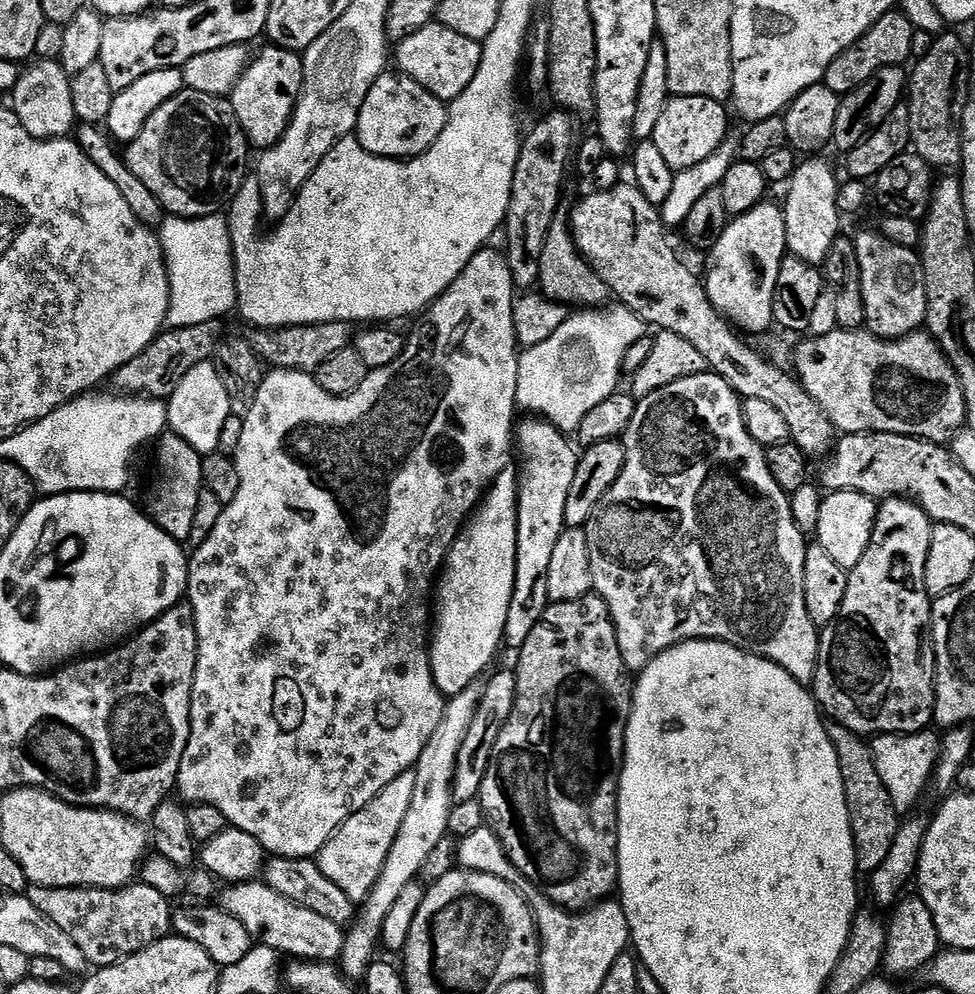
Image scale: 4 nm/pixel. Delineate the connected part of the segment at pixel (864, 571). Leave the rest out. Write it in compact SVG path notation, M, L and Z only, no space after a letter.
M889 498L883 501L866 554L862 554L862 562L847 573L848 585L840 612L823 625L820 632L816 679L810 685L816 703L825 717L865 738L923 732L933 723L936 714L936 655L931 646L926 646L934 603L926 590L926 554L930 554L933 527L934 521L915 500Z

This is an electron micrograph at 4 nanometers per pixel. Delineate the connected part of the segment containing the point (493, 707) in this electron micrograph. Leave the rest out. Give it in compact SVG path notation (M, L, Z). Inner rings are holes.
M493 671L487 677L488 685L486 683L483 685L480 702L476 705L476 711L473 712L472 720L468 723L466 738L458 750L456 776L452 780L452 799L457 804L479 797L482 778L486 774L486 766L488 759L492 756L494 742L498 742L498 734L502 734L502 726L506 726L506 722L510 718L510 710L514 710L515 675L511 671L495 672Z

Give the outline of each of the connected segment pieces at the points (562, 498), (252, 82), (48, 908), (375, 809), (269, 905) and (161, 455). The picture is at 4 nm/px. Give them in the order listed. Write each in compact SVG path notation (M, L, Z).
M524 418L519 421L514 432L514 440L520 444L520 456L524 459L524 469L518 472L518 514L516 515L516 577L514 578L514 594L510 598L510 614L506 614L506 630L504 644L519 650L530 638L530 630L538 626L542 614L549 606L546 578L550 574L550 557L554 554L554 546L558 546L558 538L565 530L566 498L570 498L570 486L574 486L574 474L578 452L568 445L569 437L555 428L543 418Z
M267 47L251 57L251 63L230 93L230 111L235 123L249 145L256 150L263 150L280 141L292 120L304 85L304 62L301 53L291 52L288 48Z
M133 882L124 888L37 888L29 887L26 893L28 900L34 902L34 906L58 930L63 930L82 954L86 954L89 965L99 970L108 968L118 961L124 960L130 954L138 954L146 946L158 942L172 932L172 914L174 911L169 897L164 896L154 886L147 882Z
M412 770L403 772L398 778L394 778L394 782L390 782L390 786L383 788L365 808L355 812L324 843L324 849L318 853L318 863L322 874L326 874L326 878L330 878L330 882L338 882L338 886L342 886L342 890L346 890L346 894L351 896L353 901L363 902L367 900L369 892L378 882L378 878L382 874L382 866L390 854L390 846L402 826L402 818L406 818L406 810L410 810L410 798L414 798L415 781L416 773Z
M263 882L225 887L219 893L218 904L238 918L242 926L246 926L257 945L273 948L284 956L292 956L288 958L300 962L336 962L343 952L346 932L341 925L330 922L330 918L322 918L322 914L314 914L314 910L306 910L306 906L290 902L290 898L282 898L282 894L270 890L268 884Z
M175 434L159 437L156 448L156 468L164 477L152 488L152 501L147 511L159 528L166 530L170 538L187 542L194 526L194 510L198 510L198 498L205 491L201 453L196 452L185 440Z

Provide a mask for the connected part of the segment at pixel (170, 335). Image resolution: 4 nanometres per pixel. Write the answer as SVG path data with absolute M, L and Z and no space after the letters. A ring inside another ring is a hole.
M219 319L202 322L200 325L188 325L185 328L171 328L161 331L154 343L146 346L138 358L130 358L126 366L122 366L110 377L111 391L125 396L139 396L153 400L167 401L174 394L178 382L194 370L202 362L212 360L216 347L220 345L222 331Z

